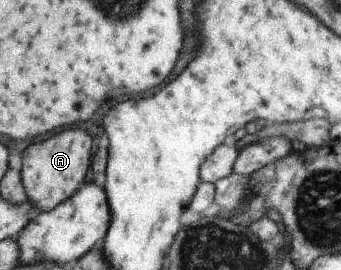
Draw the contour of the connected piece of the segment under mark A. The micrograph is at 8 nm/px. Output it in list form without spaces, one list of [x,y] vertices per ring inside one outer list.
[[[70,128],[42,142],[34,142],[24,150],[20,171],[22,184],[35,210],[52,211],[76,194],[90,170],[90,148],[90,136],[78,128]]]

